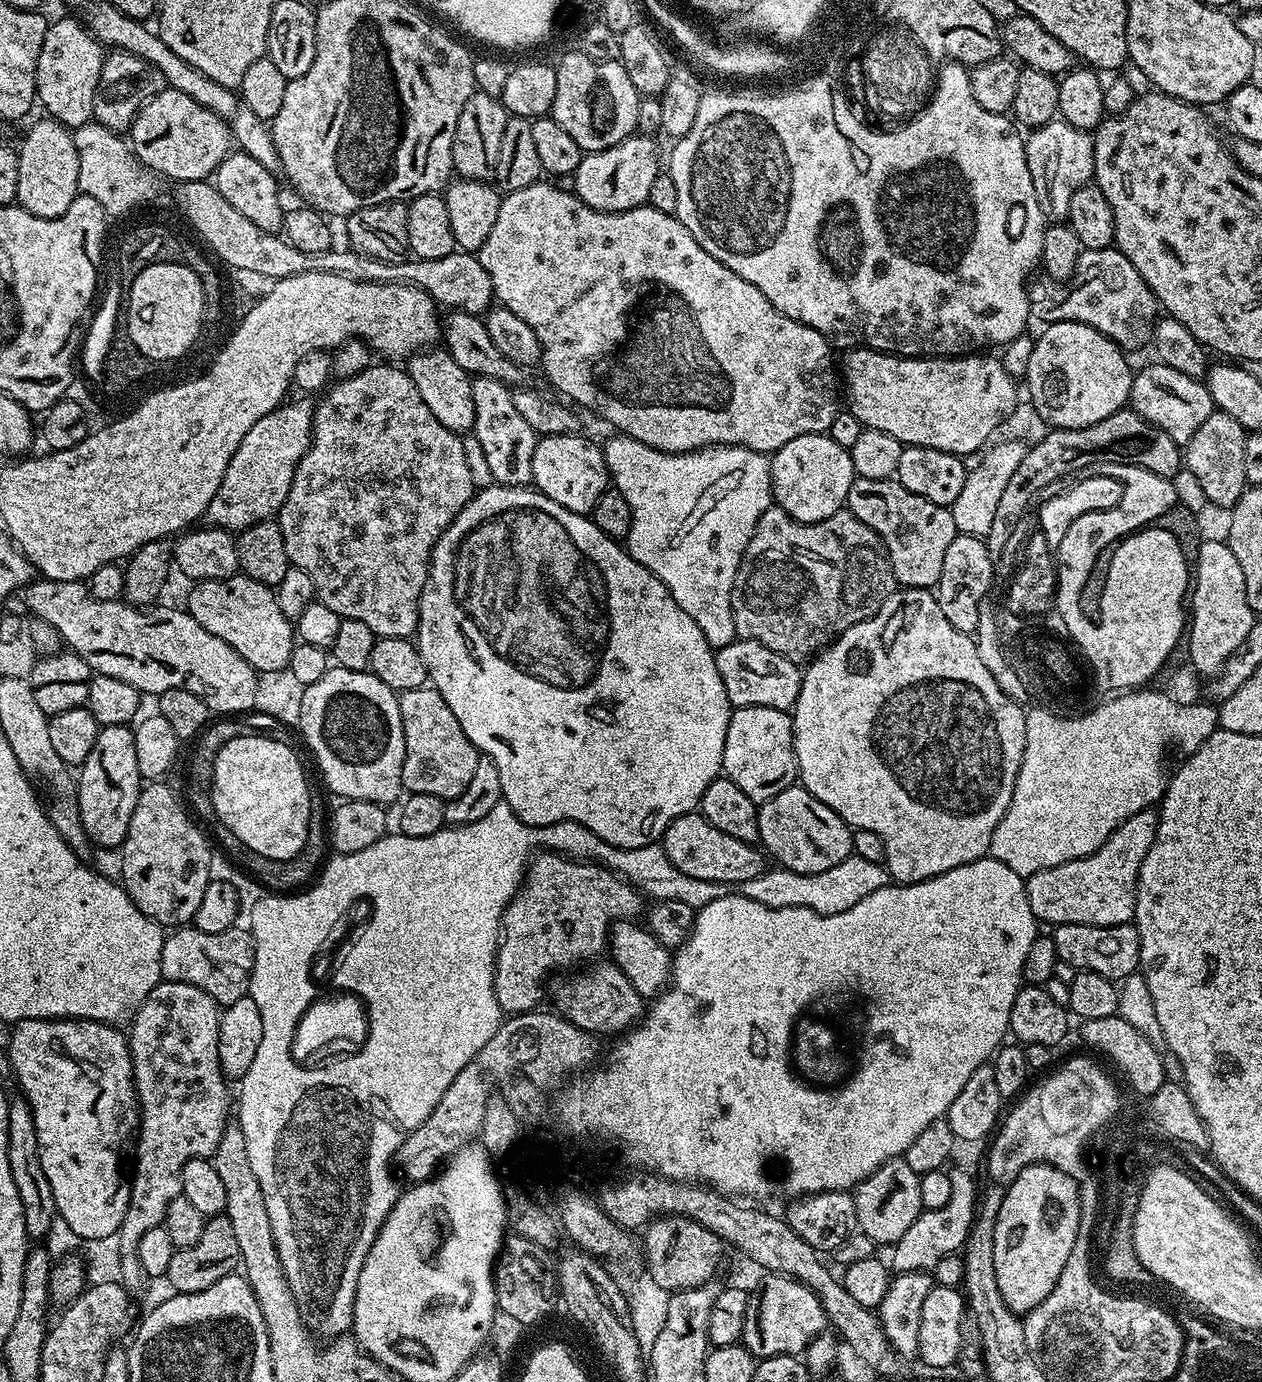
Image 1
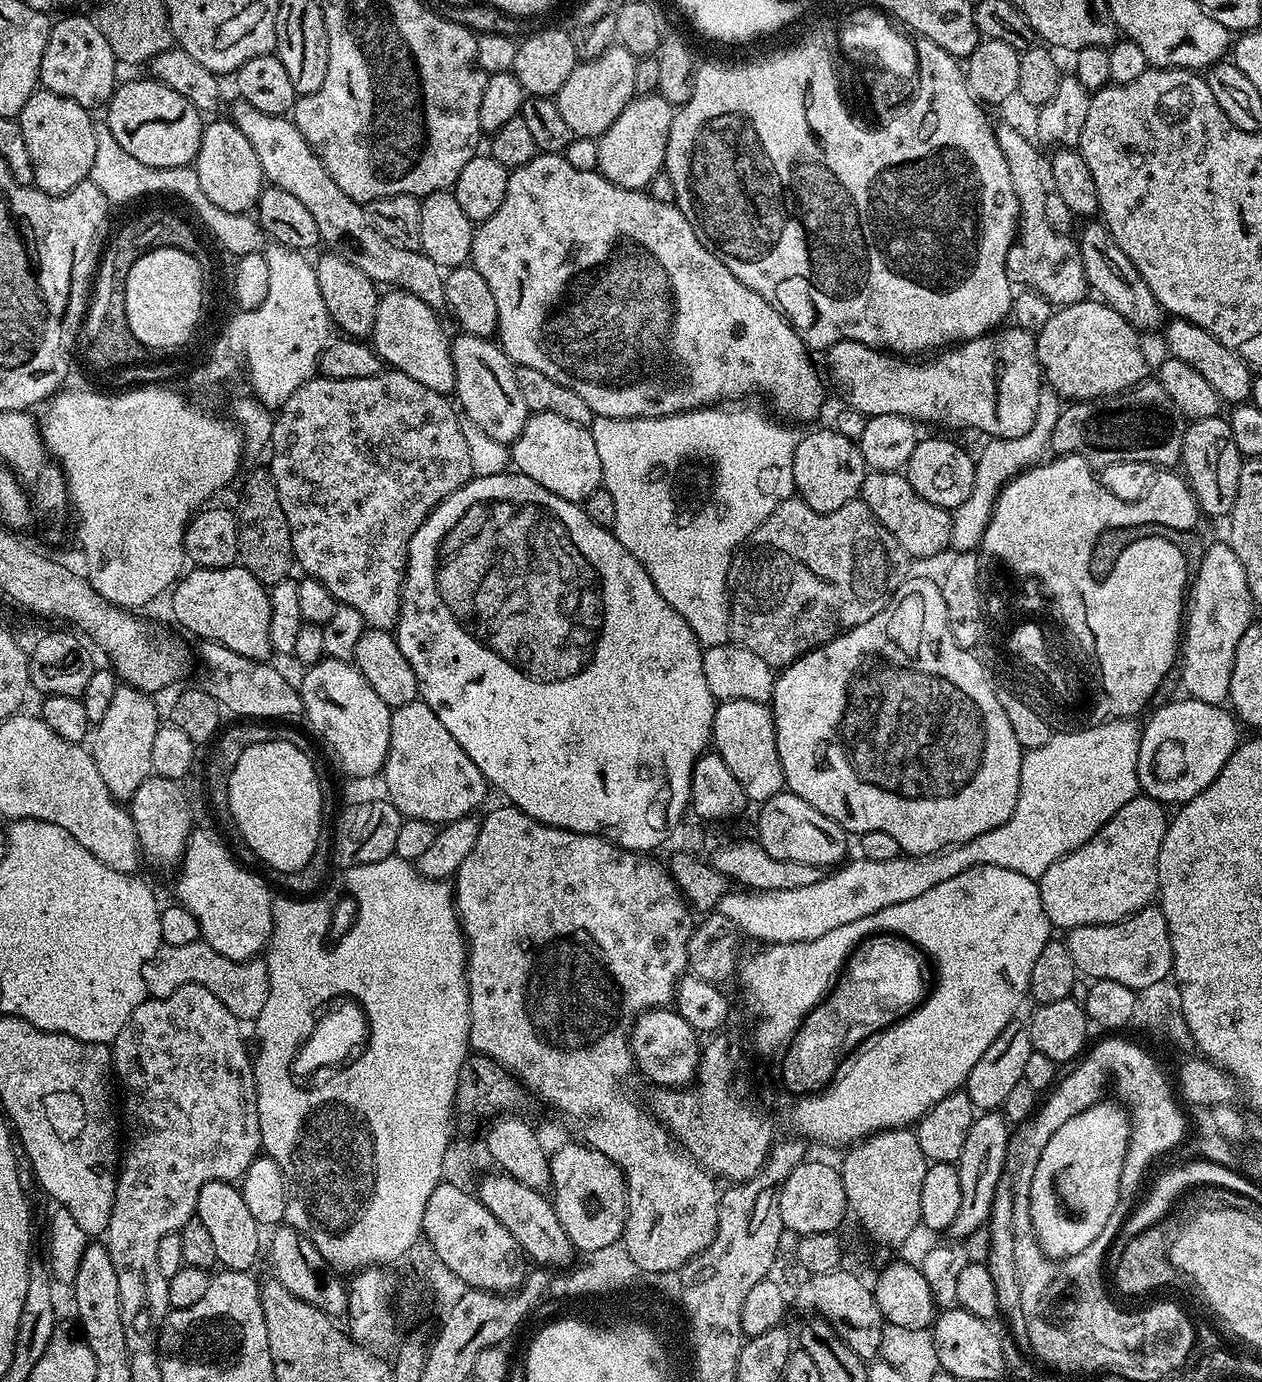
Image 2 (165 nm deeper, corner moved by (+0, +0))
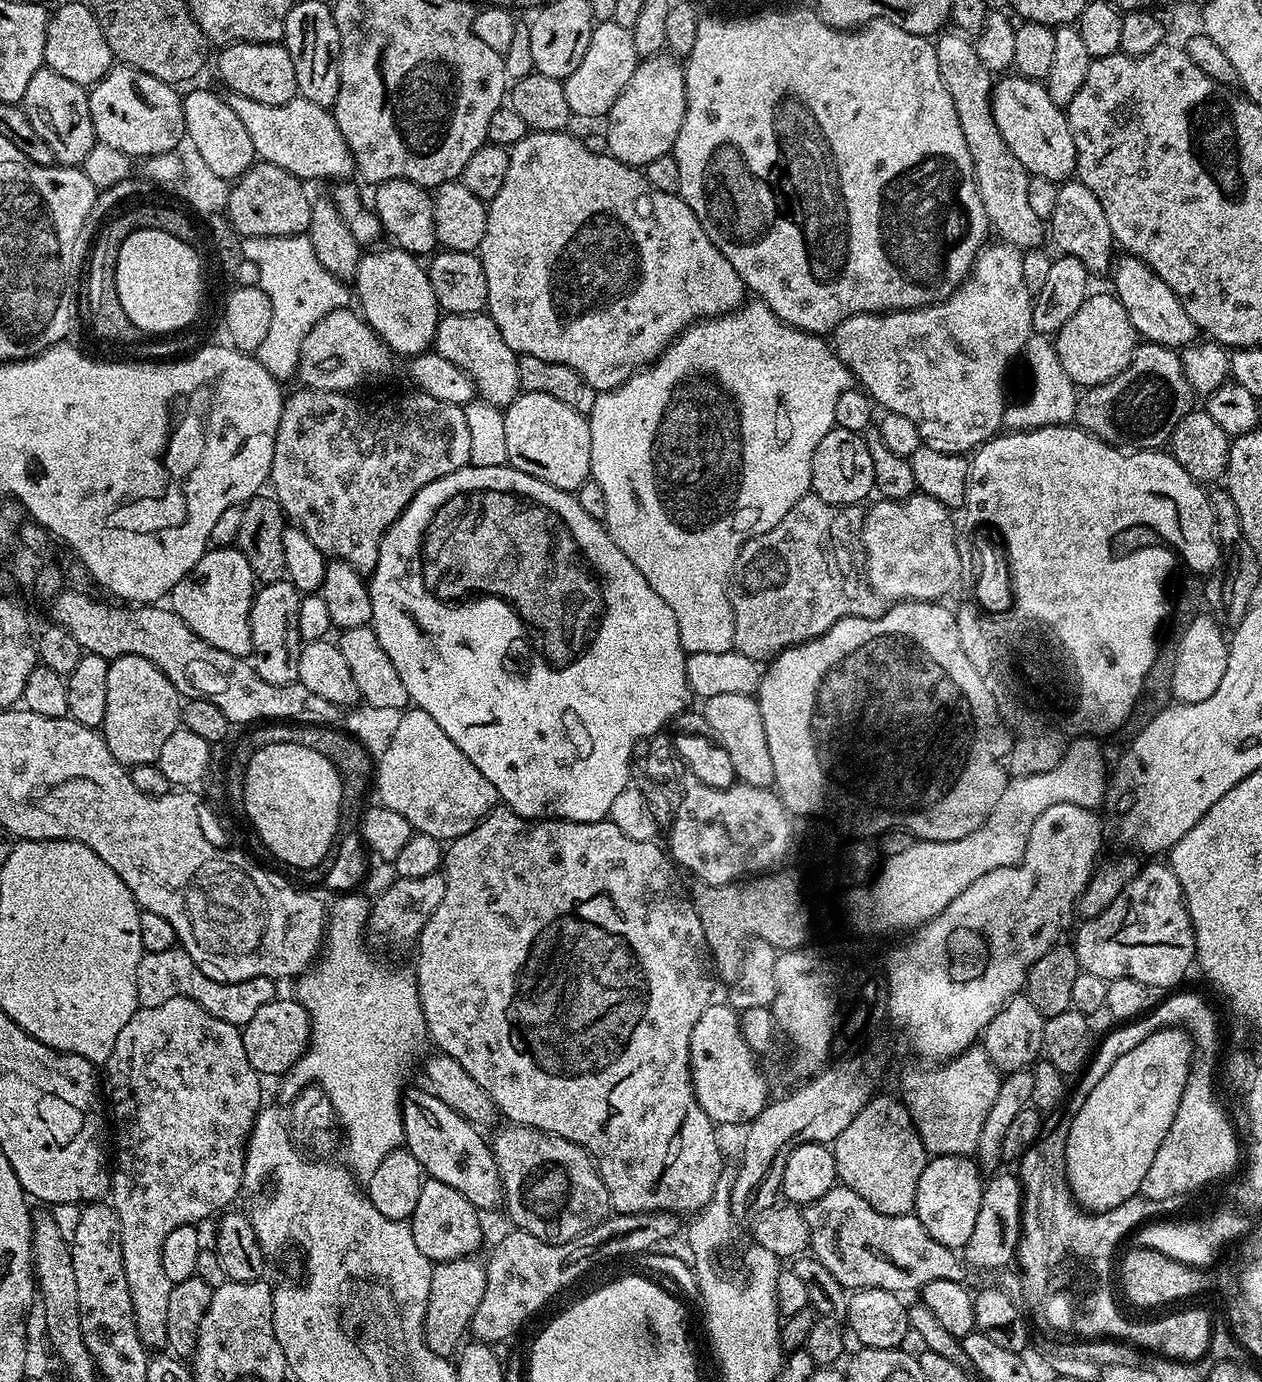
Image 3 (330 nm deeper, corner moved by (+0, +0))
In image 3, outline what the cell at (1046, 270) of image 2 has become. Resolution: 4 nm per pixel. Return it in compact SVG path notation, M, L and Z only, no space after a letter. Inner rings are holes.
M944 30L935 37L936 53L938 54L938 70L942 74L942 82L946 82L946 90L950 90L950 98L954 98L954 110L958 110L958 122L962 122L962 134L966 134L966 146L970 146L970 158L974 166L974 178L978 186L978 194L982 198L982 206L986 206L989 225L994 229L1001 241L1021 250L1036 250L1046 240L1046 224L1030 210L1030 198L1026 195L1026 186L1030 179L1027 170L1010 154L1010 146L1002 138L992 113L992 89L994 87L993 73L978 58L976 45L967 35L959 31Z

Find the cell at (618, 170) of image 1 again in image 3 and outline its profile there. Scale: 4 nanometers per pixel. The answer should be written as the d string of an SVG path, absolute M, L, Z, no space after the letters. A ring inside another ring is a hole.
M671 54L643 57L637 63L634 74L630 74L630 82L626 82L626 90L618 94L614 106L606 117L607 155L613 156L618 162L629 164L631 168L643 169L645 164L654 162L654 158L662 158L671 153L674 142L678 138L678 130L682 130L682 118L686 118L684 64Z

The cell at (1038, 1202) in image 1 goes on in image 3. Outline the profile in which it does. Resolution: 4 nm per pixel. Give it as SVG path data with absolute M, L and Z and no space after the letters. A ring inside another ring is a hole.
M1183 1027L1158 1029L1156 1033L1146 1038L1139 1046L1135 1046L1134 1050L1129 1050L1129 1052L1122 1054L1118 1058L1118 1062L1115 1062L1114 1066L1103 1075L1102 1082L1099 1082L1098 1086L1088 1095L1086 1102L1083 1103L1076 1116L1071 1117L1069 1136L1066 1140L1065 1168L1073 1198L1080 1205L1081 1209L1093 1214L1104 1212L1114 1207L1120 1207L1122 1202L1126 1202L1127 1199L1139 1193L1142 1180L1146 1174L1150 1174L1150 1166L1153 1165L1154 1154L1158 1154L1158 1146L1162 1146L1162 1142L1174 1122L1174 1116L1178 1114L1178 1106L1182 1102L1182 1094L1188 1081L1188 1075L1192 1073L1192 1049L1193 1038Z

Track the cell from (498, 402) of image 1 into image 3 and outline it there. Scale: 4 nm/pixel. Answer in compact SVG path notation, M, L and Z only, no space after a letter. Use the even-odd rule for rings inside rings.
M484 312L474 314L441 315L436 327L434 350L442 354L450 362L458 365L472 379L476 387L476 395L486 404L492 404L501 410L508 407L522 389L518 382L517 353L506 346L506 338L498 330L492 317Z

